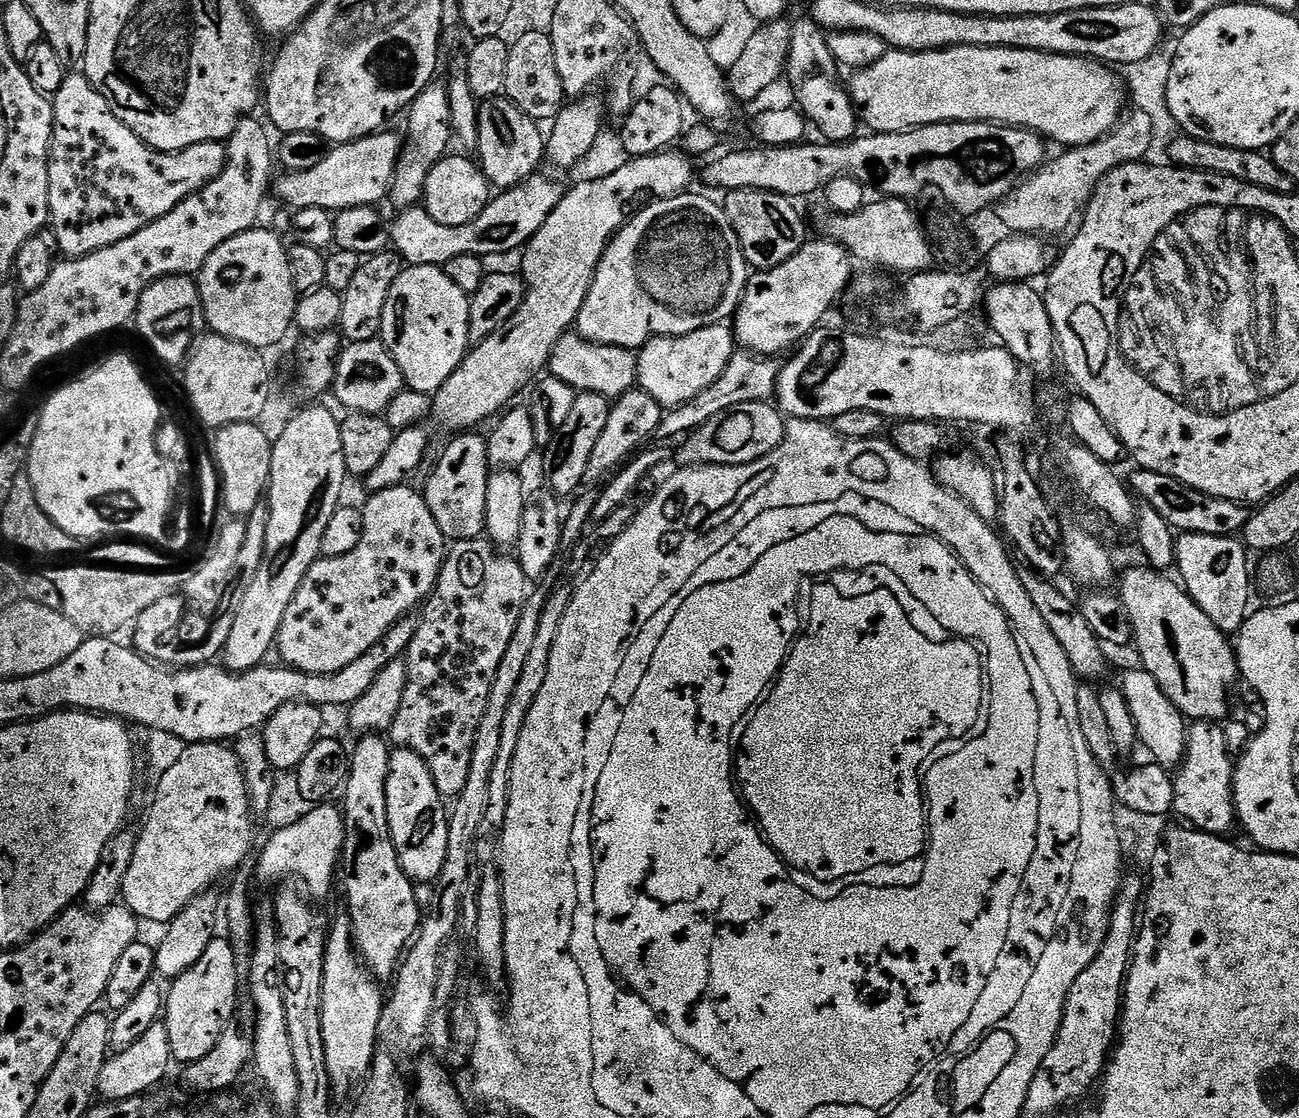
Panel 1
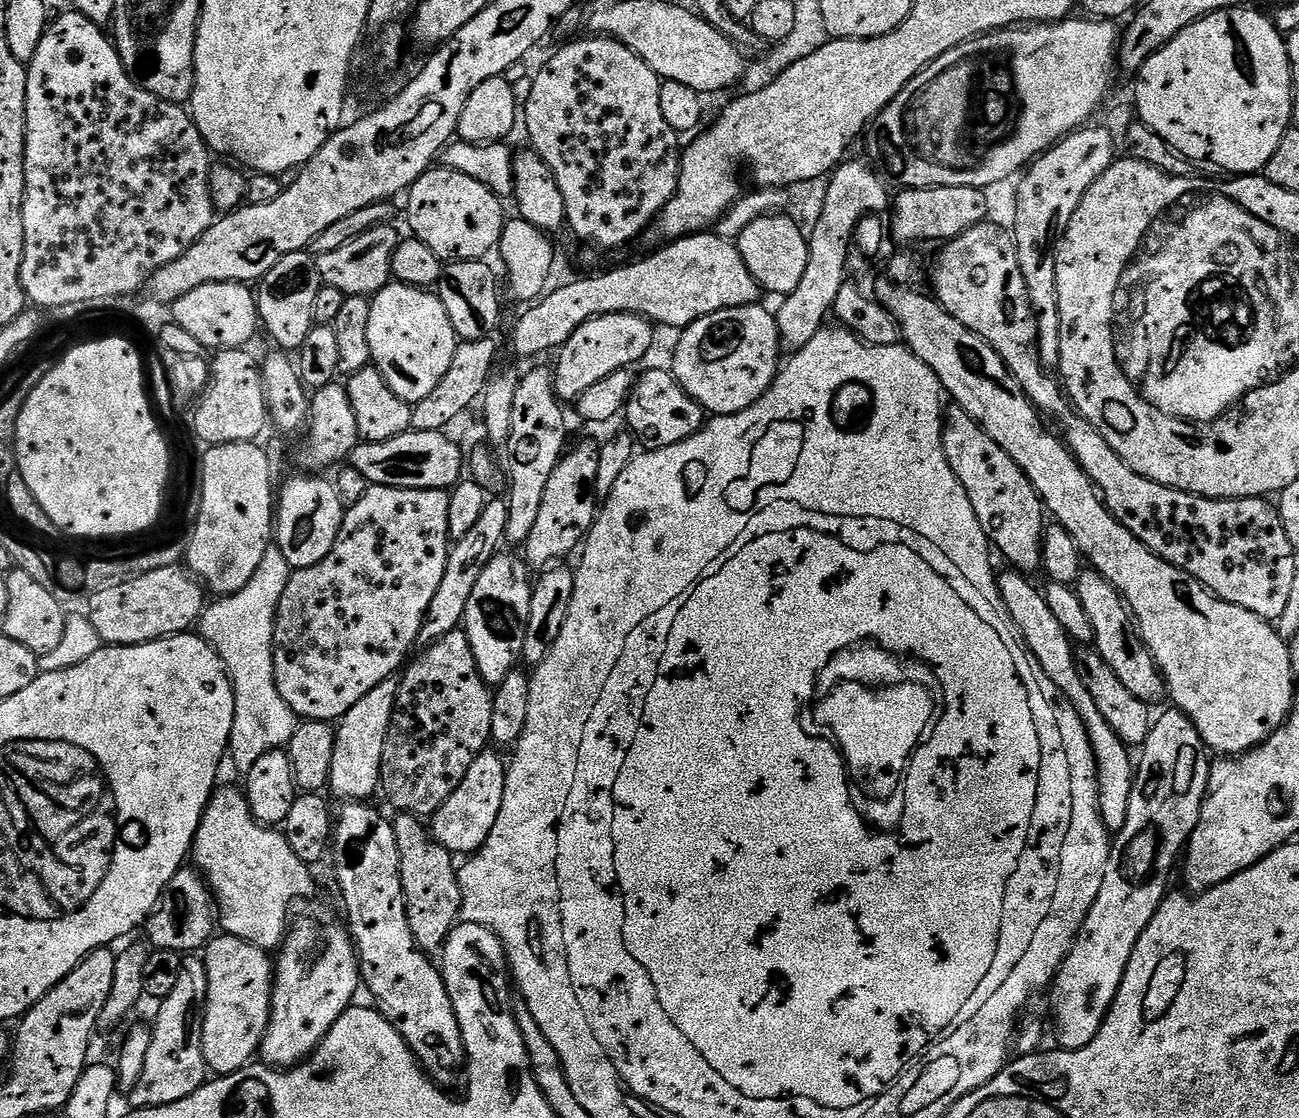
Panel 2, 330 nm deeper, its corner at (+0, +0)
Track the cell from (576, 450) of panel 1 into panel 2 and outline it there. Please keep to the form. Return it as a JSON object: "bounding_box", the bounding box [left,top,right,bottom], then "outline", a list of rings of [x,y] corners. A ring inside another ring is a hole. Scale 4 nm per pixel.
{"bounding_box":[522,440,600,570],"outline":[[[586,440],[574,450],[565,451],[558,466],[554,466],[550,482],[546,482],[546,490],[542,494],[542,506],[538,506],[534,530],[530,530],[530,538],[522,546],[522,555],[529,569],[543,570],[568,558],[564,556],[572,551],[575,553],[583,545],[598,515],[596,483],[599,457],[600,444]]]}

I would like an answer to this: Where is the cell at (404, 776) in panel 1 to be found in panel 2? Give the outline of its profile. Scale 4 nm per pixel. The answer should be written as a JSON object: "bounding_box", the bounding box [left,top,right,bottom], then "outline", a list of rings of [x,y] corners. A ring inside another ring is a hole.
{"bounding_box":[394,814,460,953],"outline":[[[400,814],[395,817],[394,827],[410,930],[422,951],[439,953],[460,920],[460,878],[457,865],[452,865],[453,853],[436,841],[423,819]]]}

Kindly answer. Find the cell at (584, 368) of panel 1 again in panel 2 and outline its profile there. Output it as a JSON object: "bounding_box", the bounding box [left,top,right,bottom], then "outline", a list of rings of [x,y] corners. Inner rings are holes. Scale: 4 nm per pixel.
{"bounding_box":[626,367,706,448],"outline":[[[667,367],[652,368],[649,372],[640,372],[637,382],[632,387],[632,394],[626,405],[627,427],[637,437],[652,440],[652,448],[674,446],[690,438],[706,423],[706,413],[697,400],[692,400],[686,390]]]}

